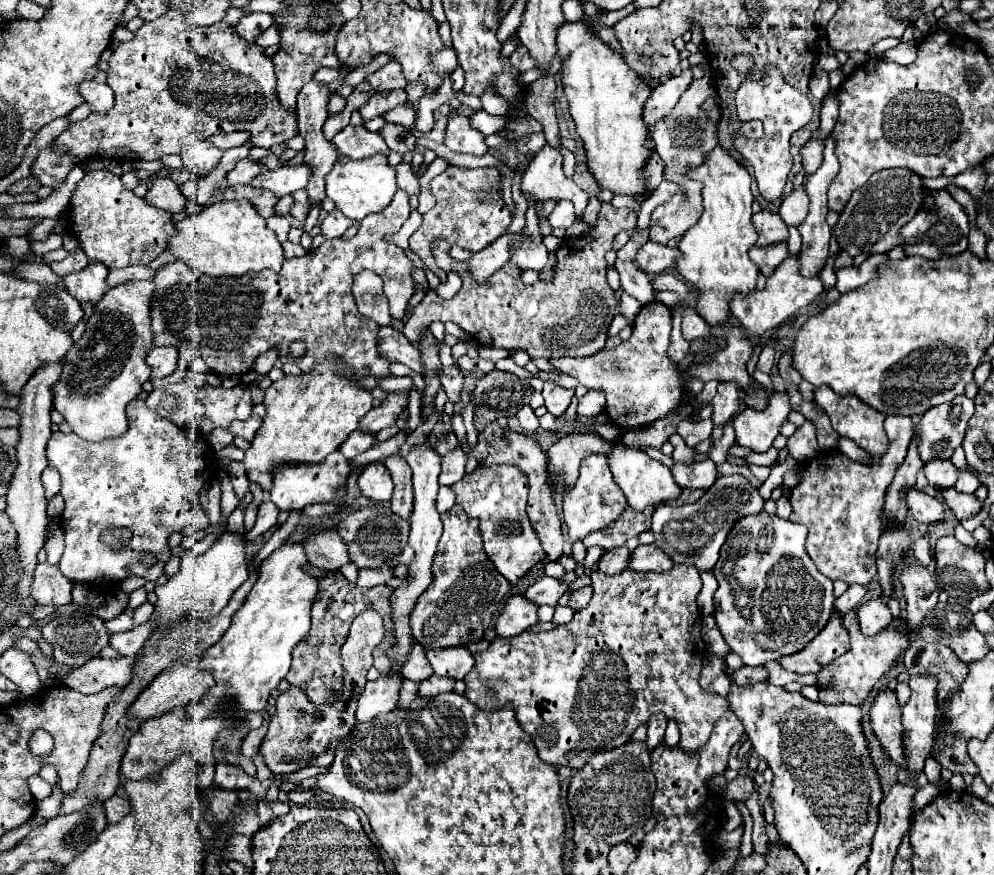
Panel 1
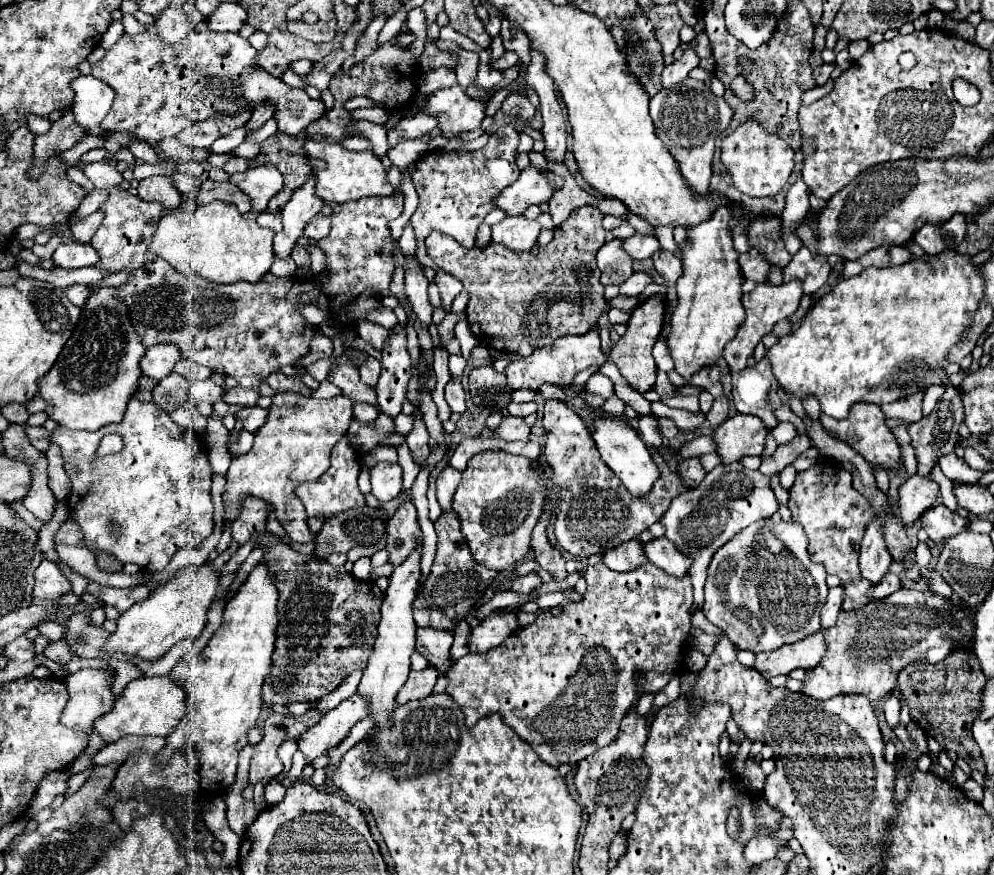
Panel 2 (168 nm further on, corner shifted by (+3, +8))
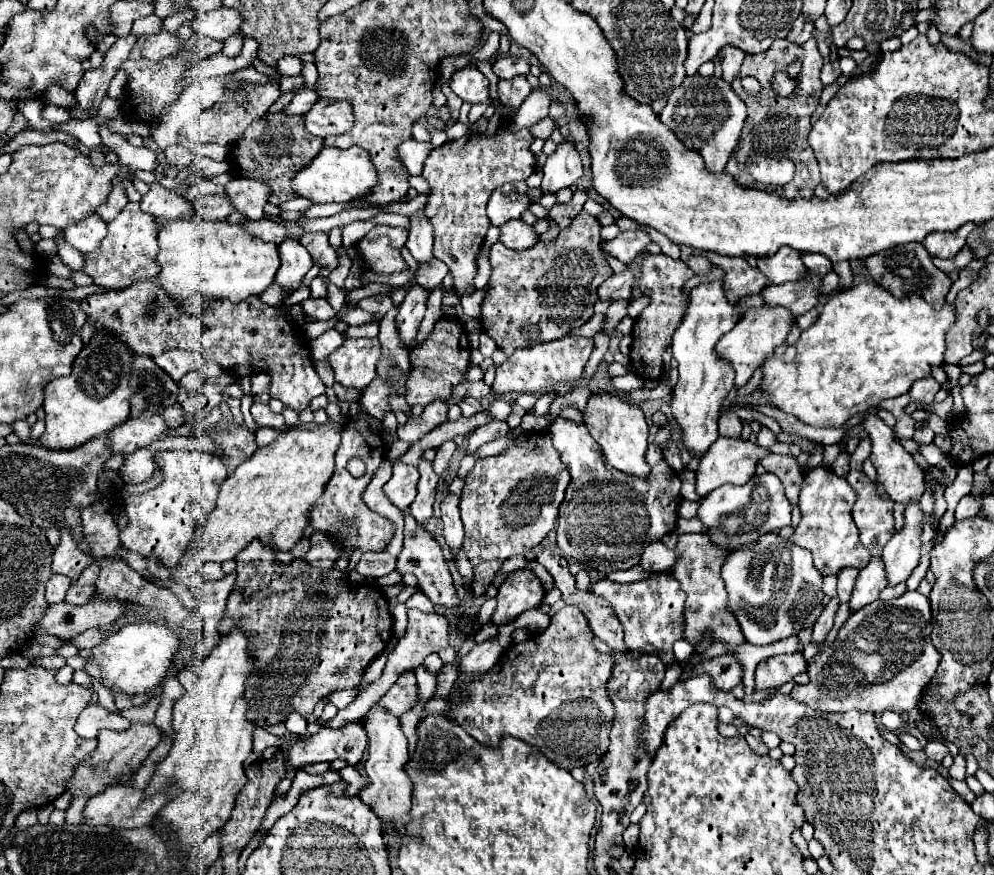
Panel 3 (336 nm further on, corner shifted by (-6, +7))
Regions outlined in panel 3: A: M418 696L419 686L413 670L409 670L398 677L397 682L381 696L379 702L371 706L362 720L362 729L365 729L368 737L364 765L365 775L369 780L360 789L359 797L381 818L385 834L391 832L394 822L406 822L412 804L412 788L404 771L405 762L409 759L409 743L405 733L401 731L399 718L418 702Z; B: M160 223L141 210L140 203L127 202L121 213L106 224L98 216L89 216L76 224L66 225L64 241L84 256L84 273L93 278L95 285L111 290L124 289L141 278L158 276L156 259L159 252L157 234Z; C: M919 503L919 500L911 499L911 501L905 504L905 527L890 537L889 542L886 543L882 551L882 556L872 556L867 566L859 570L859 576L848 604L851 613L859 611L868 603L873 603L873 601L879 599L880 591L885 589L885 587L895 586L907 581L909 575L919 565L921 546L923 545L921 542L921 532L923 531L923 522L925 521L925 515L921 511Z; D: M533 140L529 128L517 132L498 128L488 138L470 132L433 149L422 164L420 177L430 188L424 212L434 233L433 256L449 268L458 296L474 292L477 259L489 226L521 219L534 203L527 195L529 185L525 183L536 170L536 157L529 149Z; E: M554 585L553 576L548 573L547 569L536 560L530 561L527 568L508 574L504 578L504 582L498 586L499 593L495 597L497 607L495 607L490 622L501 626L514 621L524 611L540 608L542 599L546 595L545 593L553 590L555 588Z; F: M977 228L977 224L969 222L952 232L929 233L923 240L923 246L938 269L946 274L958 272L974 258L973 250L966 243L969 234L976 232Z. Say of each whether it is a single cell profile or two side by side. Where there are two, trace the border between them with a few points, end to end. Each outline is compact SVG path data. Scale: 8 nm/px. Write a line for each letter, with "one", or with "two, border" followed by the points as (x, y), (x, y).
A: two, border (378, 703), (389, 711), (399, 717)
B: two, border (107, 224), (106, 234), (96, 250), (90, 255), (84, 256)
C: two, border (882, 556), (881, 560), (884, 565), (888, 585)
D: two, border (524, 181), (505, 182), (490, 194), (485, 206), (485, 212), (491, 224)
E: two, border (527, 568), (534, 573), (542, 588), (546, 591)
F: two, border (966, 246), (949, 258), (932, 258)

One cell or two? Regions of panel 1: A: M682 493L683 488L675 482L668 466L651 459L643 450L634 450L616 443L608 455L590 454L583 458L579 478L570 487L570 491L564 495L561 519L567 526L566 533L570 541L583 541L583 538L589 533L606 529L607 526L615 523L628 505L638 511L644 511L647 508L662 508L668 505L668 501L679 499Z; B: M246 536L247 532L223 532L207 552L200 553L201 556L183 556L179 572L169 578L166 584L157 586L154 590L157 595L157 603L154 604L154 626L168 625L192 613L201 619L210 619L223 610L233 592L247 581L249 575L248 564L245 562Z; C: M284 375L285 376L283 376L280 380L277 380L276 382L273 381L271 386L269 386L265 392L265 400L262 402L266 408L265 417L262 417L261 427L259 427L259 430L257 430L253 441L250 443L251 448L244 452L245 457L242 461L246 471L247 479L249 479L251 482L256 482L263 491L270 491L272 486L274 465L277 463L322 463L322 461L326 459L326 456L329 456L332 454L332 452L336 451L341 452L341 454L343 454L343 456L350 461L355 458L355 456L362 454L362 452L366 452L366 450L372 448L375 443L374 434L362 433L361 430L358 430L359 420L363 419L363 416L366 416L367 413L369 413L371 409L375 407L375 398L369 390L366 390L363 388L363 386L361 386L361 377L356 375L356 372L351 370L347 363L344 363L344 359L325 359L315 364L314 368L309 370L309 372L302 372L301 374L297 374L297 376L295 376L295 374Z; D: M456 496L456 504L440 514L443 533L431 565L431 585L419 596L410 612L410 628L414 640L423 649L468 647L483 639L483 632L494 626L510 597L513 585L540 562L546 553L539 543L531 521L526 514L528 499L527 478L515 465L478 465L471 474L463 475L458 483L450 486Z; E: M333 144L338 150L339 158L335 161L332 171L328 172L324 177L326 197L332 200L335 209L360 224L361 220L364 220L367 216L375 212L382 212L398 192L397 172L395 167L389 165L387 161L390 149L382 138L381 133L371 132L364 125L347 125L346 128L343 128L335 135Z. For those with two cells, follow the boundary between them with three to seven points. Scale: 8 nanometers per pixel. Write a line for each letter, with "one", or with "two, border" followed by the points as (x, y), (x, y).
A: two, border (606, 455), (608, 468), (627, 505)
B: one
C: two, border (357, 429), (342, 442), (337, 448), (338, 450)
D: two, border (456, 504), (478, 522), (479, 535), (487, 558), (512, 585)
E: two, border (386, 155), (382, 152), (363, 156), (359, 159), (339, 156)

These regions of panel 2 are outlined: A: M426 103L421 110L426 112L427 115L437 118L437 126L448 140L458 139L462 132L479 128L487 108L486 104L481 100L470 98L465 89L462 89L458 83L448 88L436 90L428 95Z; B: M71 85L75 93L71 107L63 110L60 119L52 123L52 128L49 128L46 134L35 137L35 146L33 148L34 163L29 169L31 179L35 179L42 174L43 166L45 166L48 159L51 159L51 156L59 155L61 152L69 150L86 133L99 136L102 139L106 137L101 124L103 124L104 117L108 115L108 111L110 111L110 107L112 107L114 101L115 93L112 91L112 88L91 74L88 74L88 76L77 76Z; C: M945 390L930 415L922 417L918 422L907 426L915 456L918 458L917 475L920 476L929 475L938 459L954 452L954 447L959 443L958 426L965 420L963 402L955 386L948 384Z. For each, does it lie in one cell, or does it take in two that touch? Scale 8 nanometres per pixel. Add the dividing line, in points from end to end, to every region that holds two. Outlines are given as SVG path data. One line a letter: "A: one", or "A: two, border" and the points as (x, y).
A: one
B: two, border (70, 108), (75, 120), (87, 132)
C: one

